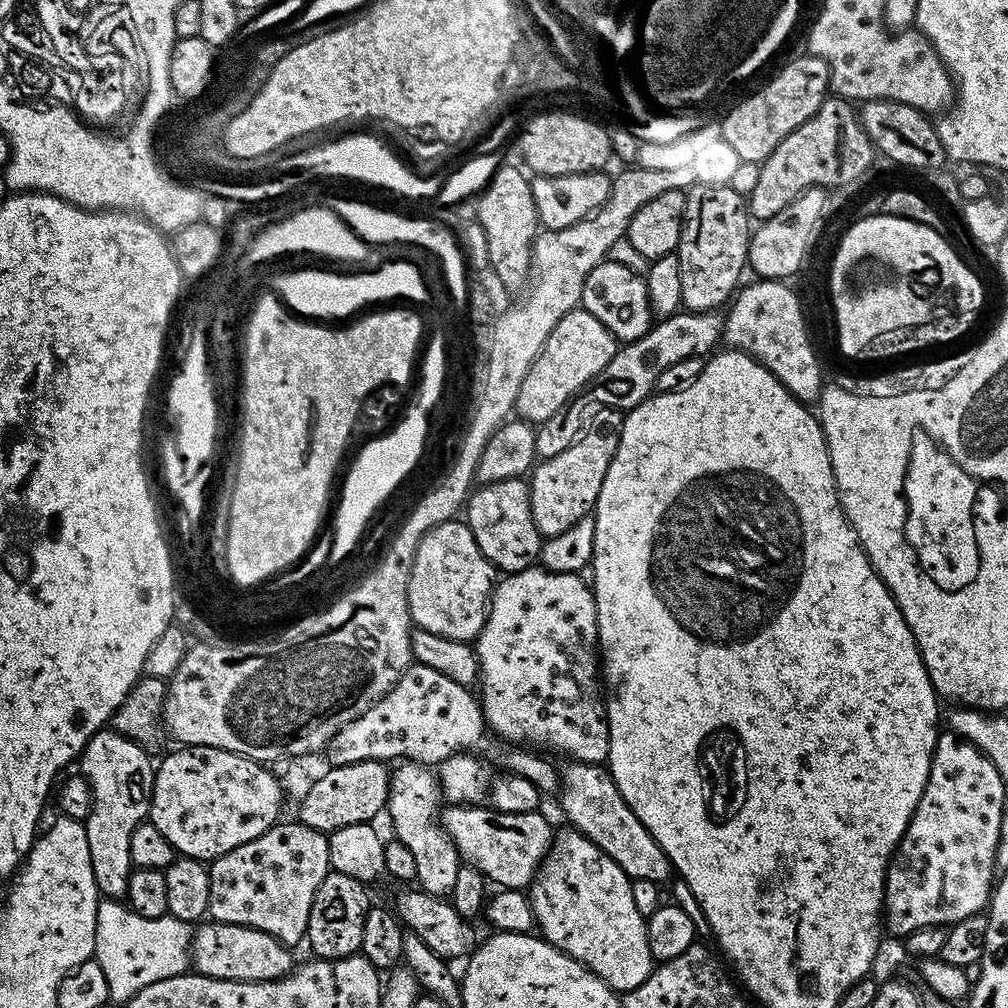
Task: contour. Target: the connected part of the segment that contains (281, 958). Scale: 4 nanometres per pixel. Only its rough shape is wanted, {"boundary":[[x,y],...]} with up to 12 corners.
{"boundary":[[208,922],[191,963],[215,980],[261,984],[293,971],[265,932]]}

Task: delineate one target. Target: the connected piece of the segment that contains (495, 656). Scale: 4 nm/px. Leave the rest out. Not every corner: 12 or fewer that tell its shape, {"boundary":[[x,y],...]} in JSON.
{"boundary":[[580,574],[499,581],[475,641],[489,729],[604,766],[576,724],[600,627]]}

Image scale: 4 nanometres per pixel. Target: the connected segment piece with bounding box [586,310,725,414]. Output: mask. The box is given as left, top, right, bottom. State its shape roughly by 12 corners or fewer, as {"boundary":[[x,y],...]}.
{"boundary":[[687,310],[625,343],[587,389],[631,412],[670,366],[715,353],[725,317]]}

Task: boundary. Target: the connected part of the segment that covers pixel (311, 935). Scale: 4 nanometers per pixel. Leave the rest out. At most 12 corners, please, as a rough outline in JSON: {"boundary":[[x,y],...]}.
{"boundary":[[329,874],[306,937],[329,962],[357,955],[370,901],[366,884]]}

